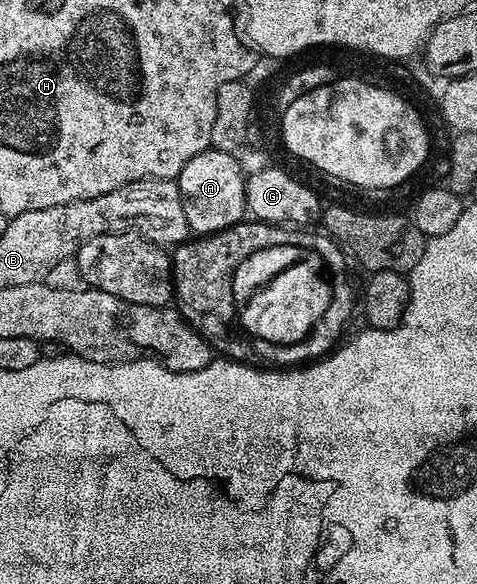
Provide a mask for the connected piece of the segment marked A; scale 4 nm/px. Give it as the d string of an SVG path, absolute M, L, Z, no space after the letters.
M209 148L194 156L194 160L190 160L186 168L182 168L178 179L189 231L196 236L213 234L241 221L245 217L248 204L244 191L245 181L245 167L234 155Z

